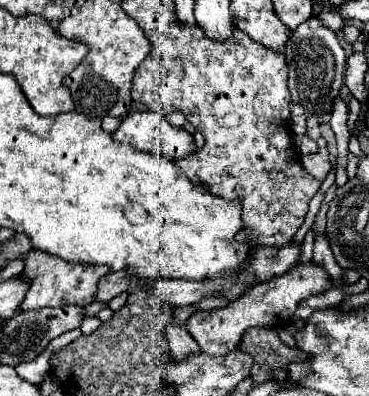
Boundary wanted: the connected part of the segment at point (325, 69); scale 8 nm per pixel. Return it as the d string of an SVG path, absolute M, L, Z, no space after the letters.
M310 17L308 21L300 23L292 37L284 47L286 63L290 67L288 89L292 93L292 101L304 105L306 113L316 115L320 121L330 119L334 97L340 93L344 83L344 67L346 67L346 53L332 29L328 29L318 17Z

